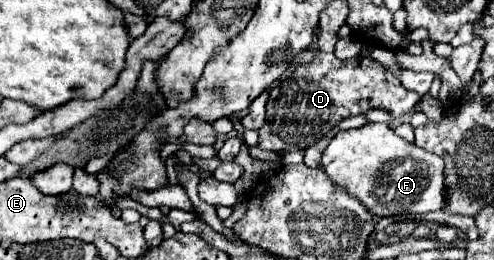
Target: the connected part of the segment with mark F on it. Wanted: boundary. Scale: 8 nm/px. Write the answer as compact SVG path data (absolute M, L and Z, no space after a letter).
M368 124L358 130L338 132L324 152L322 168L336 186L354 194L376 216L424 214L446 206L444 160L406 142L388 124Z

